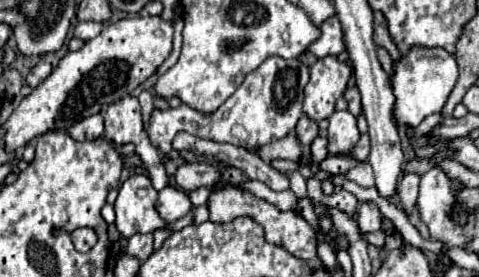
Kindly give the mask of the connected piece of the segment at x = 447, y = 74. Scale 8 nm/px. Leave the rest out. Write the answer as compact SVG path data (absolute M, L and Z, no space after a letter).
M413 48L399 64L393 66L393 92L395 92L395 118L401 124L419 126L419 122L435 112L441 112L453 86L457 82L457 62L443 48Z

